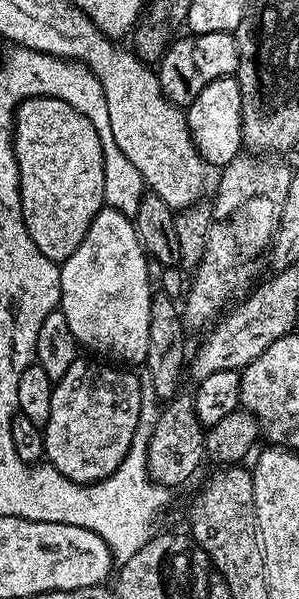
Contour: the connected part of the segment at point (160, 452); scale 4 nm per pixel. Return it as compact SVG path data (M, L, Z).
M183 394L175 395L173 399L159 411L158 421L154 423L154 429L152 430L152 438L148 442L148 470L150 471L150 479L171 490L177 490L185 480L192 479L194 471L201 466L202 460L205 461L207 459L205 446L206 433L202 423L196 418L194 397L190 394L186 394L186 396L182 395Z

